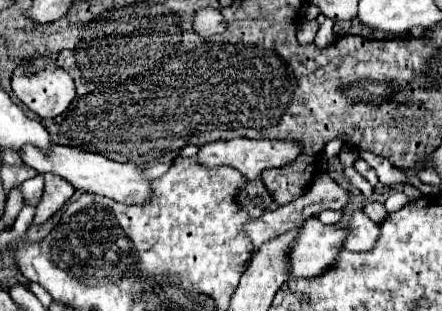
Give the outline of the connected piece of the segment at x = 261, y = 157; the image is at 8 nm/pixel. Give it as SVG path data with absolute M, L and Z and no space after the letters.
M231 139L231 141L213 141L209 145L203 145L197 153L197 161L203 167L219 167L219 165L229 165L243 173L247 179L259 179L263 169L269 167L281 167L291 163L301 151L299 143L293 141L267 141L267 139Z

